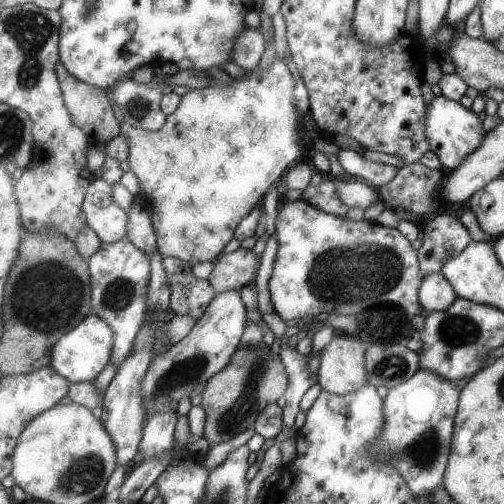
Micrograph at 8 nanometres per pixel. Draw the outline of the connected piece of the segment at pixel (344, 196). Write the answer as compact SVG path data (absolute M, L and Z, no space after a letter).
M340 177L333 181L339 200L349 208L357 207L366 210L374 201L380 201L377 190L361 179Z

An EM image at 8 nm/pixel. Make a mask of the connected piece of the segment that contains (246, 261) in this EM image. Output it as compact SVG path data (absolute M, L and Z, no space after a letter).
M240 247L222 254L214 263L214 270L207 280L217 293L240 290L253 280L259 264L253 250Z

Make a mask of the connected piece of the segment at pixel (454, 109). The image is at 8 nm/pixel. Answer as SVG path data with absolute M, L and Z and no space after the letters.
M444 96L435 97L430 102L424 130L432 146L431 151L440 159L445 171L459 169L463 161L479 149L485 138L485 132L480 130L478 116L471 109L466 110L459 101L452 101Z

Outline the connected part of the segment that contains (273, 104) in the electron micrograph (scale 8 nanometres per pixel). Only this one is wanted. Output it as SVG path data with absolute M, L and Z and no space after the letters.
M275 57L274 62L268 68L262 68L259 64L252 70L245 71L246 74L242 78L232 79L227 84L213 80L207 87L201 89L193 89L181 96L179 108L170 114L164 122L164 126L160 130L141 130L127 126L124 122L123 133L128 140L128 156L127 162L134 174L136 174L141 191L148 198L148 211L151 214L154 232L156 234L156 242L158 250L163 257L176 257L188 264L194 265L206 260L215 261L216 256L220 256L220 252L224 250L224 246L232 240L234 236L234 228L240 224L242 218L248 216L248 212L254 208L256 202L260 202L260 198L266 194L268 188L294 164L300 162L306 154L306 144L302 140L302 120L300 114L294 106L294 78L288 70L286 62L280 57Z

